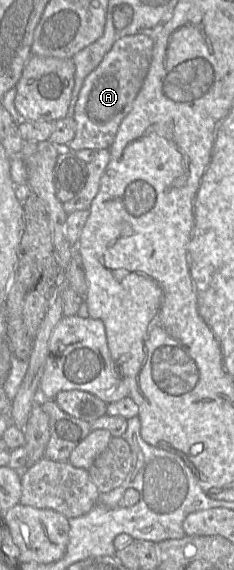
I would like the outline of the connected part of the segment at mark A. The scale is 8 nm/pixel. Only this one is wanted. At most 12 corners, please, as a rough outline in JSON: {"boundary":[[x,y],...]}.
{"boundary":[[120,36],[84,80],[67,149],[109,149],[155,40]]}

